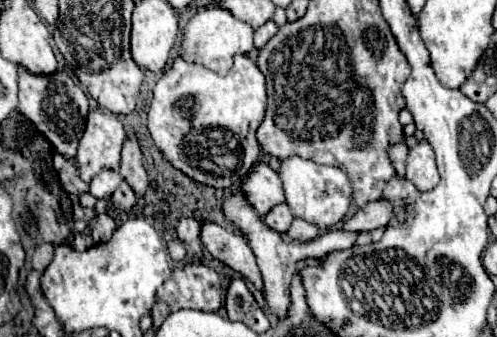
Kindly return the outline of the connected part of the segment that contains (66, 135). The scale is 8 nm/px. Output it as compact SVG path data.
M18 67L18 75L20 75L18 111L44 133L44 137L52 143L52 147L58 153L66 155L66 159L74 159L78 147L76 123L82 123L88 117L88 99L82 87L78 87L74 79L64 71L56 71L54 75L30 75L26 67Z

